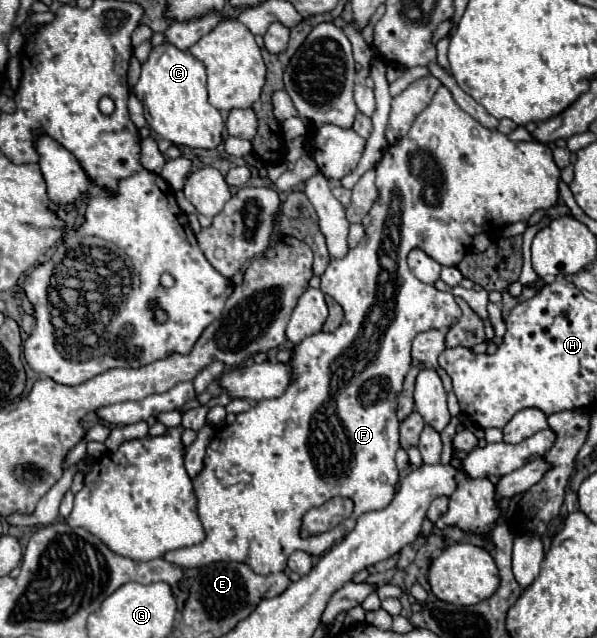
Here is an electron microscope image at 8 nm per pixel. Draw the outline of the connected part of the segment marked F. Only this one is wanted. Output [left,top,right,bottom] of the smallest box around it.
[169,86,559,576]

